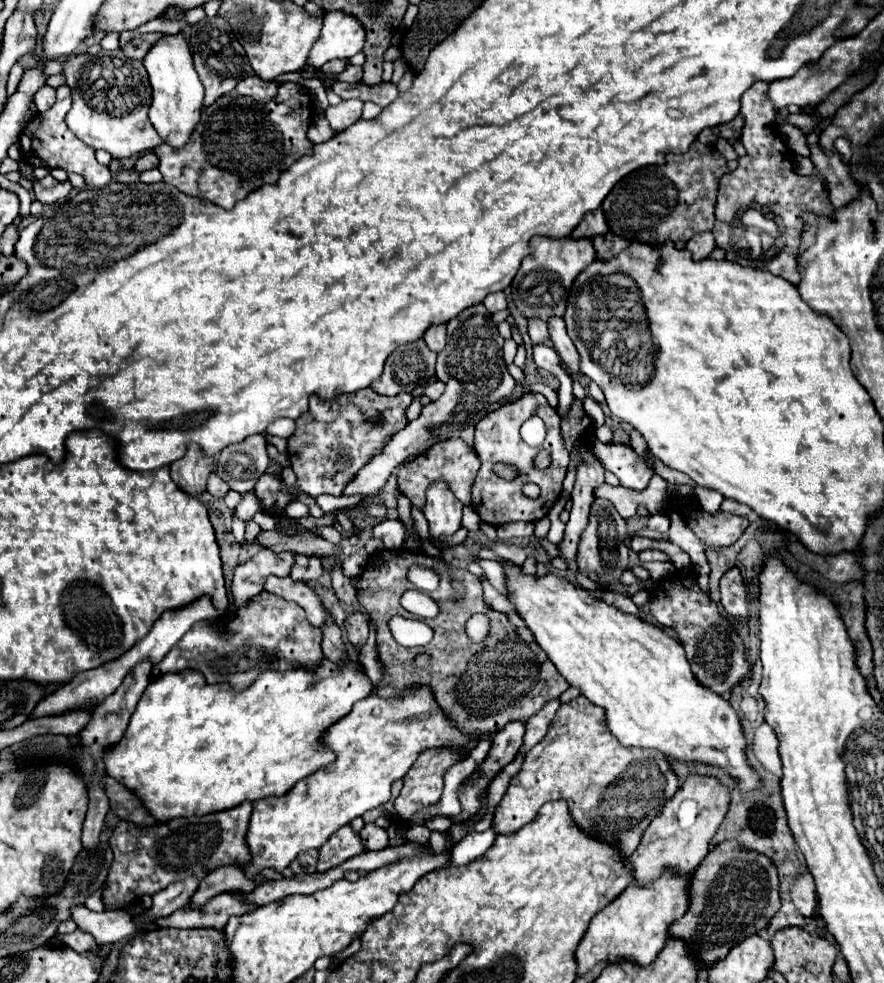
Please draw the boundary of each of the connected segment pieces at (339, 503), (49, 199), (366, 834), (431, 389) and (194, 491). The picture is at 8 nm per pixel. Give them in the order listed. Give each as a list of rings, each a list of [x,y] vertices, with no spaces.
[[[321,495],[316,499],[317,505],[322,509],[324,513],[329,513],[335,510],[341,510],[345,508],[355,508],[362,502],[361,496],[355,495],[352,497],[345,496],[331,496]]]
[[[51,174],[45,176],[43,180],[35,182],[35,198],[43,204],[53,204],[57,200],[63,200],[69,196],[69,192],[73,190],[71,182],[65,180],[65,182],[57,182]]]
[[[365,824],[365,828],[361,830],[361,840],[367,850],[387,848],[387,832],[377,824]]]
[[[435,380],[435,382],[431,382],[425,390],[423,390],[423,396],[427,396],[429,400],[437,400],[441,394],[443,394],[443,390],[445,390],[445,384],[443,382],[439,382],[439,380]]]
[[[191,444],[185,456],[175,464],[171,464],[169,468],[171,468],[173,482],[183,492],[191,496],[199,496],[201,492],[205,492],[207,478],[215,470],[215,460],[211,456],[203,456],[203,452],[199,452],[199,446]]]

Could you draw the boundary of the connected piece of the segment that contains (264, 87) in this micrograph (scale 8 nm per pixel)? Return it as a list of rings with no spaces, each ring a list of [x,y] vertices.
[[[245,78],[237,84],[237,92],[243,94],[243,96],[249,96],[253,100],[261,100],[261,102],[267,102],[275,96],[279,84],[277,82],[265,82],[265,80],[259,80],[259,78]]]

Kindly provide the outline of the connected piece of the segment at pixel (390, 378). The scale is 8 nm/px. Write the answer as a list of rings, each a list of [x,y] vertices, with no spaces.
[[[423,338],[407,342],[385,362],[383,374],[371,384],[371,388],[383,396],[395,396],[399,392],[419,392],[435,376],[435,358]]]

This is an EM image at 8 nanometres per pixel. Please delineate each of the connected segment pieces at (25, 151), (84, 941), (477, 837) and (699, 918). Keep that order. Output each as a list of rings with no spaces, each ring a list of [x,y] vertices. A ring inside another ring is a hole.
[[[67,86],[57,88],[57,102],[47,110],[47,122],[41,122],[41,114],[35,116],[27,128],[23,130],[19,138],[21,154],[23,160],[33,164],[33,166],[43,166],[43,168],[63,168],[65,172],[77,172],[85,176],[87,184],[93,188],[103,188],[111,182],[111,172],[107,166],[99,164],[95,160],[95,150],[87,144],[83,144],[65,124],[65,114],[71,108],[71,90]]]
[[[75,930],[75,932],[71,932],[71,934],[61,934],[61,932],[57,932],[55,938],[59,938],[61,944],[71,946],[71,948],[77,950],[79,954],[83,954],[83,952],[87,952],[87,950],[93,950],[93,948],[97,946],[97,942],[95,942],[93,936],[89,936],[89,934],[85,936],[85,934],[79,932],[79,930]]]
[[[487,828],[485,832],[475,832],[471,830],[469,836],[465,836],[453,850],[451,856],[451,864],[453,866],[463,866],[469,860],[475,860],[481,856],[481,852],[485,852],[493,842],[495,842],[497,834],[493,828]]]
[[[727,840],[717,844],[695,870],[691,906],[683,918],[671,924],[669,936],[687,940],[691,952],[705,966],[711,966],[723,960],[737,942],[765,930],[779,906],[779,876],[775,864],[759,852]]]

